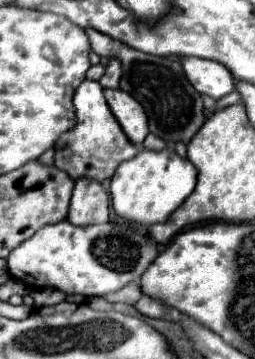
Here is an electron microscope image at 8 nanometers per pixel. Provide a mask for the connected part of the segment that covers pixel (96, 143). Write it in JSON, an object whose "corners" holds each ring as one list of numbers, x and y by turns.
{"corners":[[84,80,74,96,74,108,76,108,76,126,68,132,64,132,56,144,54,144,54,164,64,170,72,180,78,178,92,178,98,182,104,182,110,178,118,164,124,160,130,160,140,152,140,146,134,146,122,132,118,120,110,112,100,82]]}

